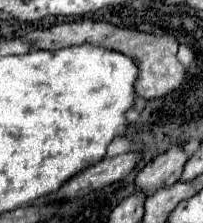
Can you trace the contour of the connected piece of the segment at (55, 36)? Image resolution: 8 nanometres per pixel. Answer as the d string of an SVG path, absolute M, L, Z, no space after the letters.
M82 19L82 21L68 21L68 23L60 23L54 25L50 29L44 31L32 31L26 35L28 41L36 43L38 49L64 49L64 47L74 47L74 45L98 45L98 47L106 47L106 49L114 49L120 51L128 57L132 57L140 69L138 81L136 81L136 93L144 99L158 99L164 97L172 91L176 91L178 87L182 87L182 81L186 79L186 67L182 67L176 59L176 51L178 51L178 41L174 39L174 35L152 35L152 33L144 33L144 31L134 31L134 29L122 29L110 23L102 23L102 21L92 21L92 19Z

